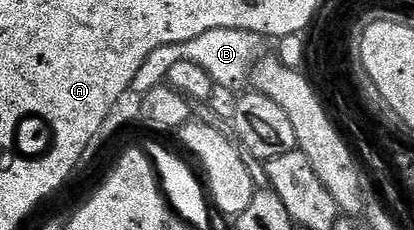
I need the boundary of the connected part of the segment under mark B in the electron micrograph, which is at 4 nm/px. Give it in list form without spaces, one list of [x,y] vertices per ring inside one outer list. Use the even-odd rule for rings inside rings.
[[[217,28],[197,36],[197,40],[189,40],[181,44],[169,44],[165,48],[157,48],[145,56],[145,62],[133,76],[133,84],[130,93],[142,96],[150,92],[155,86],[160,85],[166,79],[169,68],[177,64],[177,60],[190,60],[192,64],[198,64],[205,68],[216,86],[229,86],[239,88],[242,82],[246,83],[251,76],[251,70],[260,58],[264,57],[265,39],[262,34],[234,30],[233,28]]]

